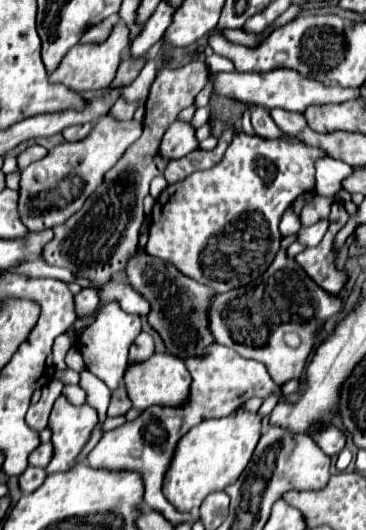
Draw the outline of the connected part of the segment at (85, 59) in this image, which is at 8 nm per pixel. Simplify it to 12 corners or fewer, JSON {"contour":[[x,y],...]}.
{"contour":[[118,23],[104,43],[78,43],[48,77],[75,92],[107,87],[128,49]]}

